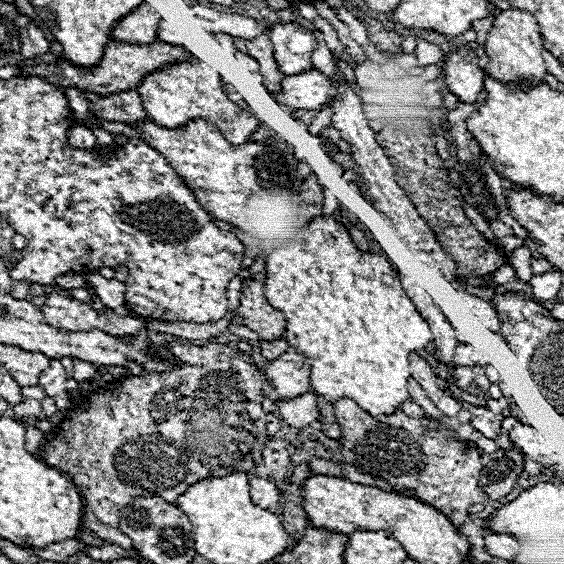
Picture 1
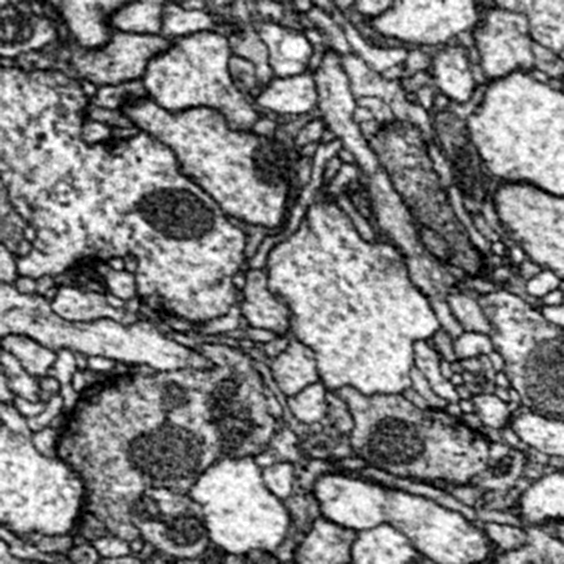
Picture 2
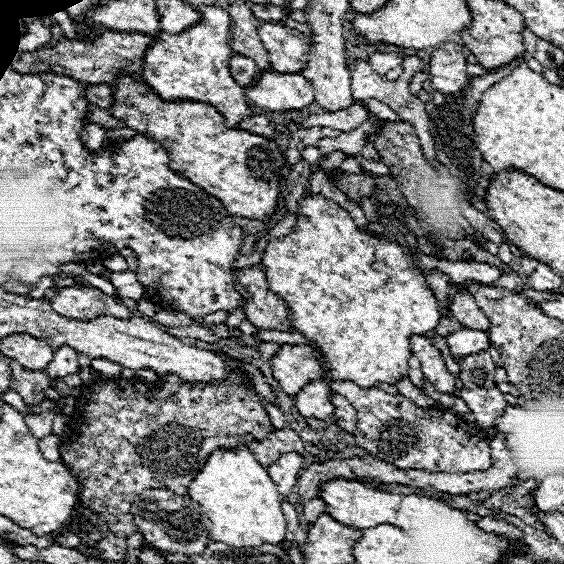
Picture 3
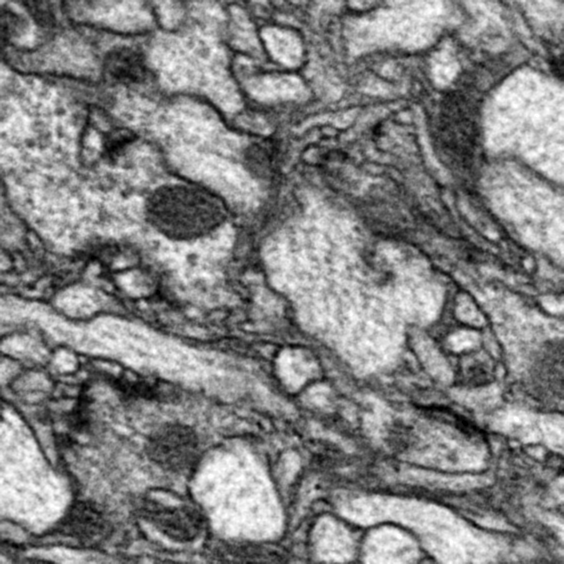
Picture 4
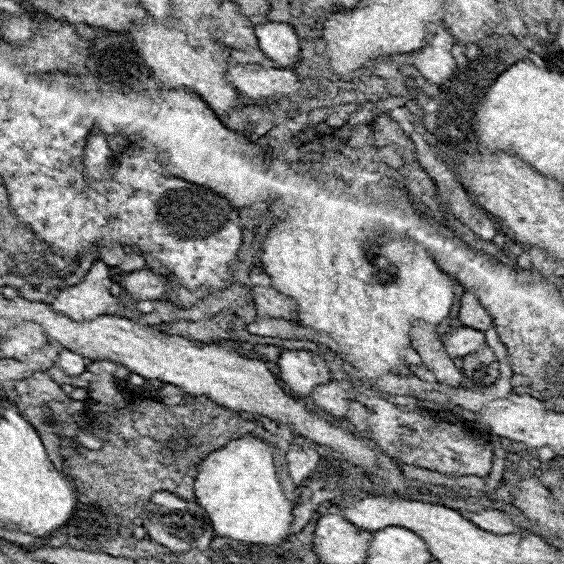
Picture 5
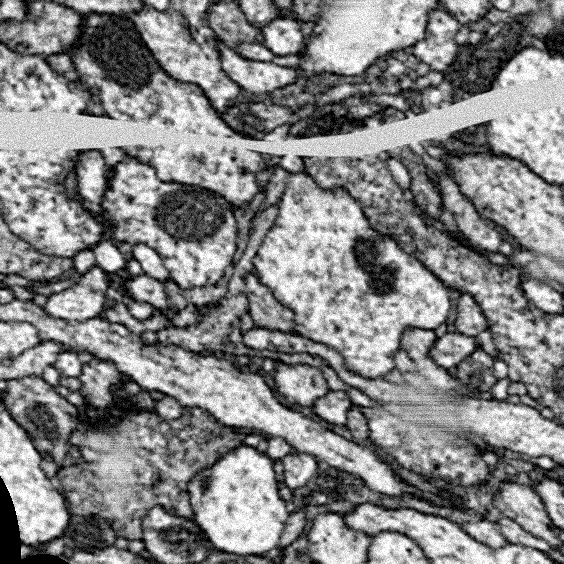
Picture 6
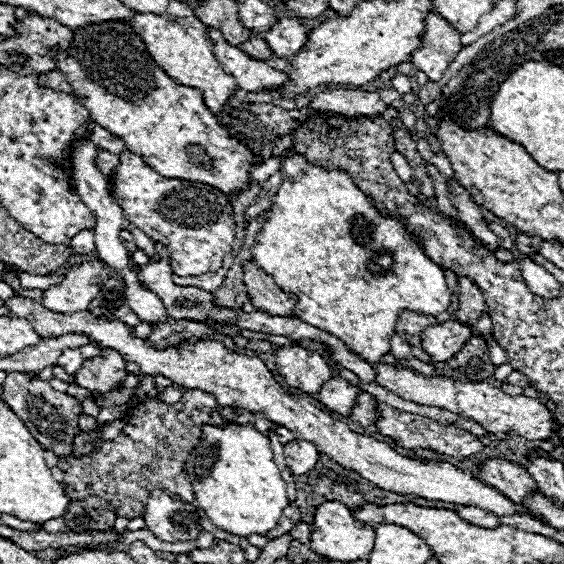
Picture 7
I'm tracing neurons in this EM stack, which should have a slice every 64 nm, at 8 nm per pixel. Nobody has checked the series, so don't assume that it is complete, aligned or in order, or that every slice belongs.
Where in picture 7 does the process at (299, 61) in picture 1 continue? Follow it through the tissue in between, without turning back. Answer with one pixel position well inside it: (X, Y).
(286, 38)

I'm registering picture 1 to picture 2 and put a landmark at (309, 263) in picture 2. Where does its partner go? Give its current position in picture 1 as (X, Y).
(304, 267)

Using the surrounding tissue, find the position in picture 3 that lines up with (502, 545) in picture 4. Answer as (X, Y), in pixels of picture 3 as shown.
(502, 545)

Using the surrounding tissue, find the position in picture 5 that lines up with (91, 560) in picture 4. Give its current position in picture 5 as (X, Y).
(96, 563)

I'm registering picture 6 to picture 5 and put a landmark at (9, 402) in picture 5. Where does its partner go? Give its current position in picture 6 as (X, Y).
(4, 405)

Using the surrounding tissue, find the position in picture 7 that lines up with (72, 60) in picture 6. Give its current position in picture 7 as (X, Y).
(73, 77)

